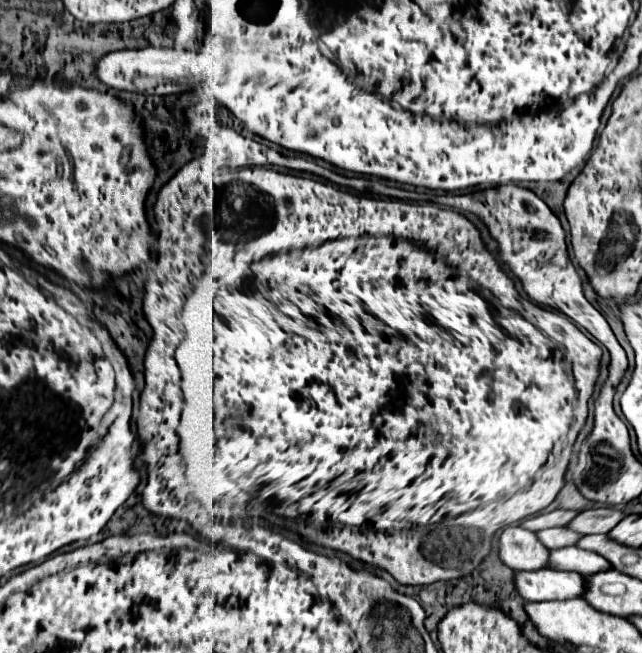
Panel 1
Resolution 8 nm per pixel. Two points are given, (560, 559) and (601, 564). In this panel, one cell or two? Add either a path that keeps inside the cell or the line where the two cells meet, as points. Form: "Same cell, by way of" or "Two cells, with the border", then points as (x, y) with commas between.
Same cell, by way of (581, 562)

